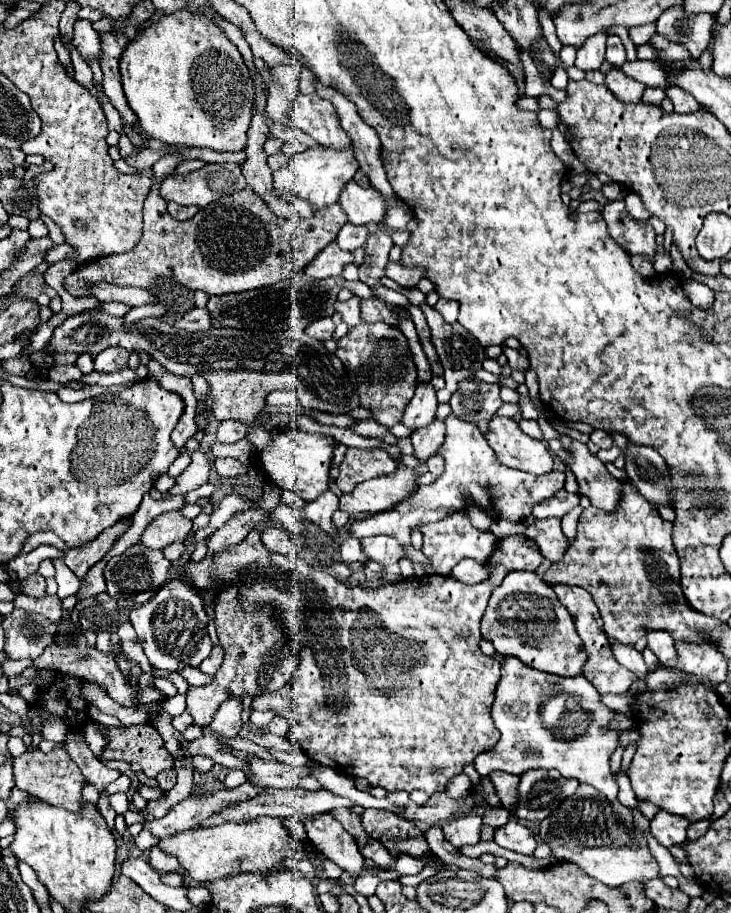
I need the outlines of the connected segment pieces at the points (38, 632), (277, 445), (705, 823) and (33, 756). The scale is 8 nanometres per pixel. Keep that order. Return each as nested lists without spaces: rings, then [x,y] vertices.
[[[13,609],[11,615],[5,615],[3,629],[5,653],[9,659],[35,659],[51,643],[51,635],[57,631],[57,623],[25,613],[23,609]]]
[[[283,429],[273,431],[271,447],[259,451],[258,459],[264,471],[271,475],[271,479],[283,487],[299,495],[303,501],[311,501],[327,489],[329,469],[331,469],[331,449],[333,449],[331,435],[319,433],[303,433],[301,429]]]
[[[707,817],[707,819],[699,821],[699,823],[691,823],[691,825],[689,825],[689,831],[687,831],[687,839],[697,839],[697,837],[701,837],[701,835],[709,829],[709,825],[711,825],[711,817]]]
[[[55,749],[51,753],[31,751],[31,753],[23,753],[21,757],[15,757],[13,759],[13,775],[15,775],[17,789],[29,791],[31,795],[35,795],[39,799],[49,801],[49,805],[63,807],[73,813],[79,813],[79,809],[83,809],[83,799],[81,799],[83,775],[63,749]]]

